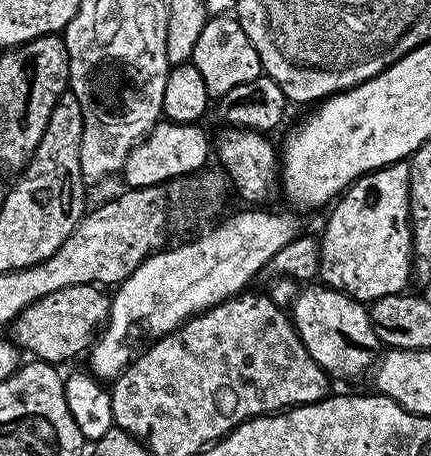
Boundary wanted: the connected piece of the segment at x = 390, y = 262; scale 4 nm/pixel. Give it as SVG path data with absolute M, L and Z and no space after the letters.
M398 161L384 169L375 169L351 182L334 202L323 237L318 238L321 251L318 280L328 289L336 289L354 301L370 303L385 295L404 292L412 280L411 268L411 216L409 215L409 175L411 166Z

